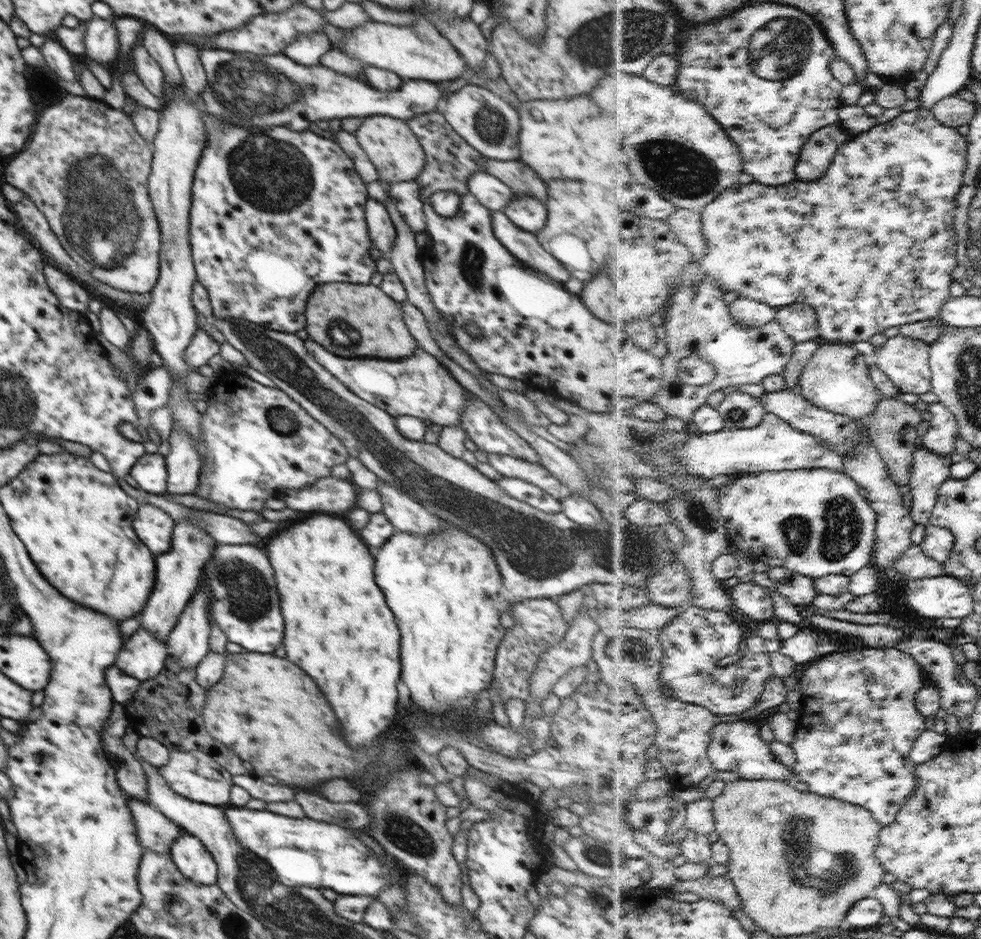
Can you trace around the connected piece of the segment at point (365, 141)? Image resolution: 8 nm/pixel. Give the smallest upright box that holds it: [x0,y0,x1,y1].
[355,115,426,184]

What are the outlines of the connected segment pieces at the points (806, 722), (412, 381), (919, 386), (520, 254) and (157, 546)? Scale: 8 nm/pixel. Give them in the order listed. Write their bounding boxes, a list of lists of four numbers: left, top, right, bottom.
[[793,646,929,827],[304,339,467,427],[871,332,934,394],[492,211,573,287],[134,503,175,556]]

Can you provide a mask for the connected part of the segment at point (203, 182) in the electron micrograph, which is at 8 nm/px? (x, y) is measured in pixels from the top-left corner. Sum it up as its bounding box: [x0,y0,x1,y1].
[189,112,376,333]

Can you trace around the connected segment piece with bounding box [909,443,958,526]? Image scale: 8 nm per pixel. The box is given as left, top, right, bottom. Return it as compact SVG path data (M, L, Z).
M925 443L920 445L915 452L915 467L913 468L913 477L909 487L913 496L912 514L918 524L930 525L933 514L939 504L940 489L944 483L952 476L952 463L958 458L947 456L944 458L940 453L930 450Z

